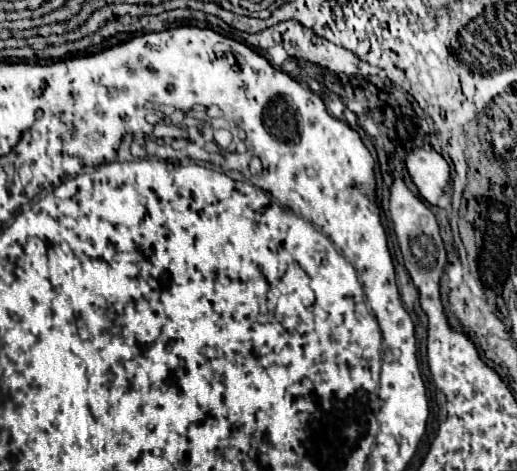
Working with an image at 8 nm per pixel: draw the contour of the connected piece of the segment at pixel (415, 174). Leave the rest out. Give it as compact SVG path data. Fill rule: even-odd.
M417 148L407 156L405 164L419 194L431 206L437 206L449 184L449 164L445 162L445 158L435 150Z

